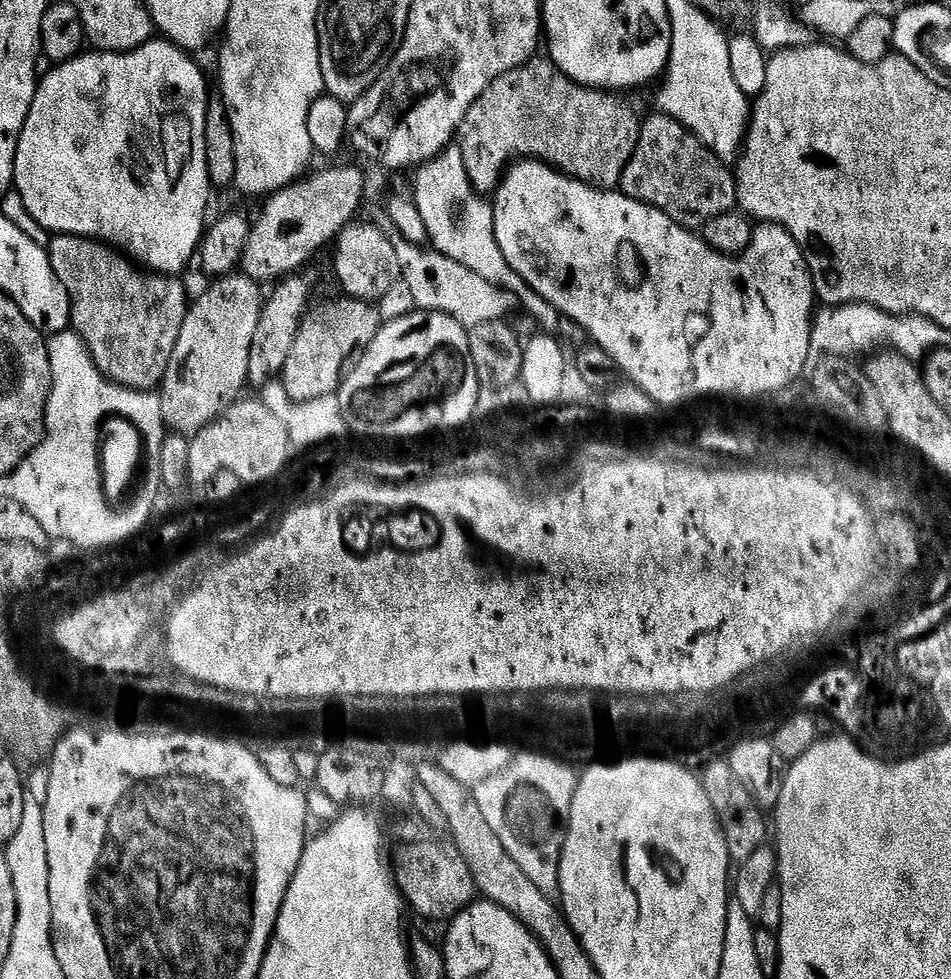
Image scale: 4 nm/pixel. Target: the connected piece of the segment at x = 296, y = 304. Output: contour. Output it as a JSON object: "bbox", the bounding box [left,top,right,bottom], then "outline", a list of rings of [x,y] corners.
{"bbox":[248,274,313,386],"outline":[[[304,274],[285,276],[273,288],[276,289],[269,296],[267,293],[263,301],[258,318],[258,331],[254,334],[254,342],[250,342],[248,384],[252,386],[254,384],[263,386],[283,373],[286,357],[290,355],[290,350],[294,347],[294,338],[298,338],[300,322],[313,299],[311,298],[312,284],[304,277]]]}

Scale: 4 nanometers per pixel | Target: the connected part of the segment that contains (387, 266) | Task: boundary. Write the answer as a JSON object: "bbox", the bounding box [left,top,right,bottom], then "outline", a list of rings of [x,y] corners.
{"bbox":[334,222,401,302],"outline":[[[353,222],[344,228],[334,241],[336,248],[336,280],[341,284],[343,295],[354,300],[380,302],[380,299],[397,286],[401,279],[398,259],[393,246],[387,240],[382,230],[372,222],[360,224]]]}

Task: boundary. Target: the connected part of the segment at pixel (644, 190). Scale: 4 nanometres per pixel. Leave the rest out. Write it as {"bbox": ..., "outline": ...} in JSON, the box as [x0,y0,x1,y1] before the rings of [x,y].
{"bbox":[619,110,737,230],"outline":[[[659,110],[653,113],[653,116],[643,117],[638,146],[622,174],[619,191],[638,202],[662,210],[662,214],[666,214],[683,228],[693,230],[703,229],[704,224],[710,222],[710,218],[718,218],[718,214],[733,211],[737,207],[736,178],[733,169],[723,164],[693,132],[686,130],[682,122]]]}

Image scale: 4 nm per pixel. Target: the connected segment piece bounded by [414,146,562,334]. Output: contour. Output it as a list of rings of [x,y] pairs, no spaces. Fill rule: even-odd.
[[[458,146],[445,148],[441,156],[434,157],[416,174],[414,201],[426,224],[427,243],[446,258],[460,262],[478,277],[516,295],[520,299],[520,308],[540,320],[545,333],[559,333],[562,319],[559,310],[550,306],[550,302],[546,302],[546,298],[542,298],[542,294],[538,294],[538,290],[534,290],[534,286],[530,286],[530,282],[526,282],[526,278],[522,278],[522,274],[518,274],[518,270],[514,270],[502,255],[494,234],[492,204],[484,201],[487,199],[472,189],[466,174],[466,162],[462,162],[462,150]]]

